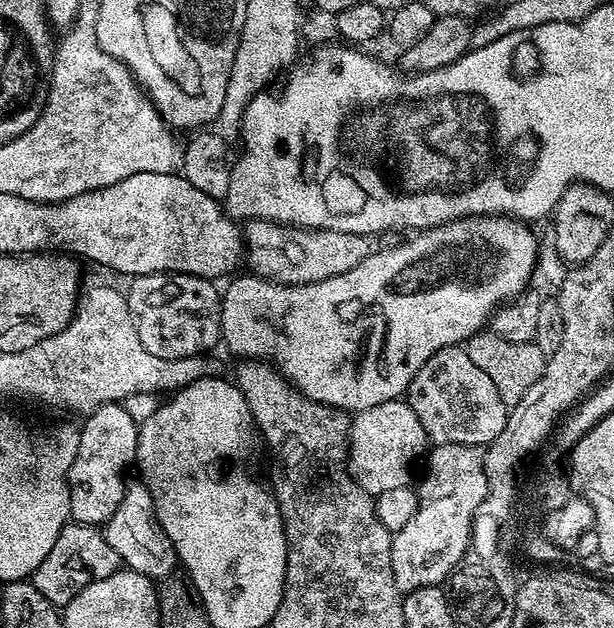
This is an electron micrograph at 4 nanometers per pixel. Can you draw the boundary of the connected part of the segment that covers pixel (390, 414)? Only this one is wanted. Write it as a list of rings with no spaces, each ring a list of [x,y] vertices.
[[[392,399],[368,408],[364,415],[365,424],[357,431],[357,443],[348,444],[349,474],[359,476],[362,484],[373,483],[372,490],[377,493],[410,486],[413,462],[421,454],[422,458],[427,451],[425,427],[421,424],[424,423],[422,416],[418,415],[408,402],[401,399]]]

